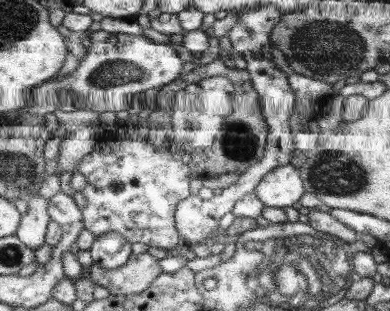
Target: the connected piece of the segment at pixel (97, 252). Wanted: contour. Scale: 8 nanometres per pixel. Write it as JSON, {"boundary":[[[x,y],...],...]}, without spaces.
{"boundary":[[[106,232],[101,236],[96,236],[88,251],[92,263],[106,269],[123,266],[131,254],[130,242],[116,232]]]}

